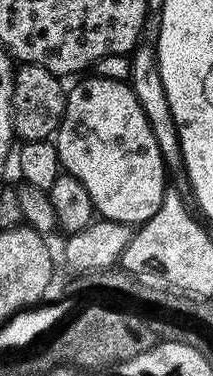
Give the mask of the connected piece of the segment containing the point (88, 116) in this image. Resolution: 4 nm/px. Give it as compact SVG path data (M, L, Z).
M98 76L90 77L66 91L63 117L59 119L53 135L59 153L59 165L66 173L81 180L81 184L85 184L85 192L89 192L100 219L128 224L145 223L161 208L163 195L169 189L169 171L162 160L161 148L130 85Z

